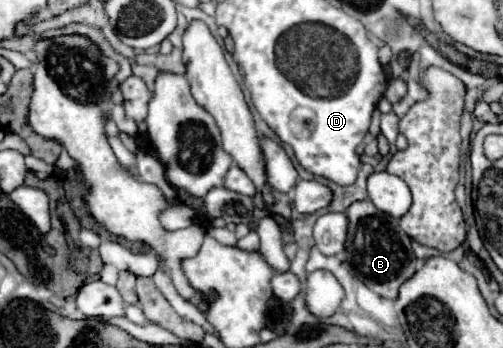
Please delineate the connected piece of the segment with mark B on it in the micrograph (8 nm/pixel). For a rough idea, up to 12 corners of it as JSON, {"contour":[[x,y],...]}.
{"contour":[[370,200],[348,210],[354,276],[382,298],[418,270],[412,240]]}

